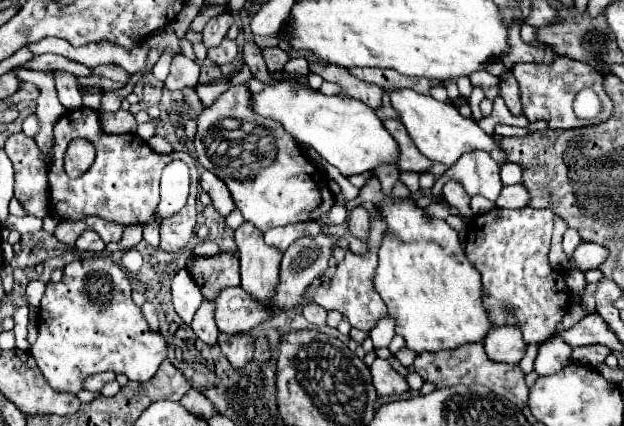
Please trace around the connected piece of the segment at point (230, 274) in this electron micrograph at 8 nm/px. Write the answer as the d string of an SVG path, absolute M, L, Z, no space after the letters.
M219 253L213 257L187 259L187 271L193 275L197 287L207 301L213 301L223 287L239 285L239 259L233 253Z

